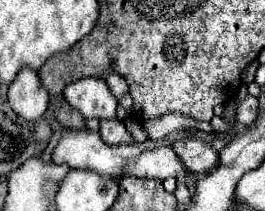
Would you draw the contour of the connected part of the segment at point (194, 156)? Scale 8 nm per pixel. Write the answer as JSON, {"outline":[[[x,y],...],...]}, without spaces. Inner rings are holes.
{"outline":[[[195,137],[175,141],[173,151],[179,155],[179,161],[191,173],[209,173],[219,161],[217,151],[209,143]]]}

